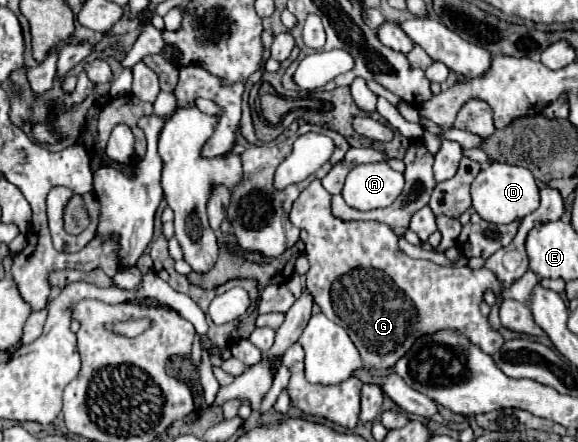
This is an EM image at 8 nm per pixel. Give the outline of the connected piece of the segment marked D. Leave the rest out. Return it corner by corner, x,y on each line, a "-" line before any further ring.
491,162
485,166
471,184
471,198
475,212
493,224
509,224
521,220
539,208
539,186
527,168

